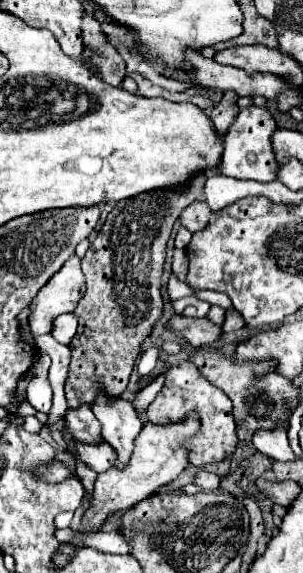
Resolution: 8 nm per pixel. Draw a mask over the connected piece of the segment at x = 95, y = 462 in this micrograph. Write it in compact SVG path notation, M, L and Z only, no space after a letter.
M100 437L98 443L92 443L92 445L82 443L82 441L72 441L72 445L68 445L66 449L76 461L86 463L96 473L108 471L118 459L114 447L110 447L110 443L106 443L104 437Z

